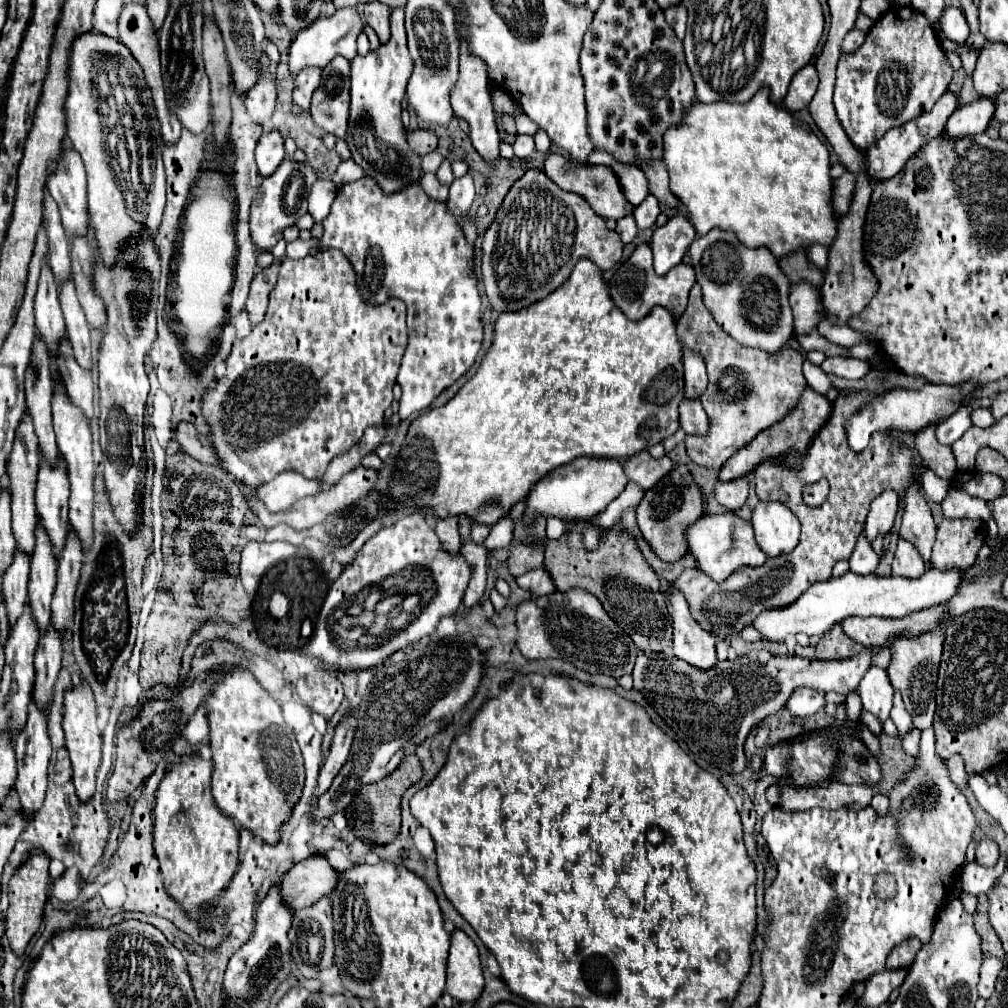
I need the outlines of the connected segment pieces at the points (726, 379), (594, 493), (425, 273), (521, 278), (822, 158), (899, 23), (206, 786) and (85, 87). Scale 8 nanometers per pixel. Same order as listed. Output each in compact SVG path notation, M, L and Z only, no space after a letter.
M698 284L690 290L688 306L678 318L678 336L684 346L692 348L704 358L708 368L710 382L700 402L710 418L710 434L706 438L686 436L688 456L700 466L720 468L758 432L790 414L794 404L798 404L798 398L808 388L802 374L804 356L798 350L786 346L786 350L780 354L770 356L762 350L740 346L714 322L712 314L702 302Z
M582 456L574 462L556 468L546 478L542 478L526 496L526 510L522 524L530 530L538 518L560 518L562 522L576 522L596 516L604 506L608 506L628 484L626 474L622 472L622 462L614 458L592 458Z
M368 176L344 184L338 190L332 210L322 226L322 248L338 248L346 254L346 258L350 258L358 276L358 290L364 300L384 302L386 298L396 296L408 306L408 346L398 372L398 382L402 386L400 418L406 420L414 412L428 408L432 400L448 386L448 382L458 380L474 364L474 358L480 350L480 294L476 274L470 274L468 264L472 250L448 206L428 198L418 184L406 186L392 194L384 194L384 190L378 188L378 184Z
M528 168L526 174L512 184L496 212L496 218L482 236L482 280L488 300L498 314L518 312L546 298L562 282L566 282L580 258L588 258L602 270L610 270L614 264L620 262L622 248L624 244L618 234L606 228L604 218L594 214L592 206L582 196L560 190L554 182L550 182L550 178L546 178L542 170Z
M760 88L744 104L696 102L684 122L664 134L664 164L670 174L670 190L686 204L700 234L712 228L734 232L744 246L766 246L778 260L812 244L830 248L838 234L838 216L832 212L830 152L810 128L796 122L788 110L772 104L766 88Z
M908 6L890 8L866 34L864 44L854 54L842 54L836 70L836 88L834 88L834 108L840 118L842 128L856 148L866 150L878 138L882 138L890 128L902 126L904 122L922 116L926 110L932 110L934 102L946 94L954 70L944 58L944 50L938 44L938 36L928 18Z
M200 754L184 756L182 762L172 764L170 772L164 774L158 790L156 790L156 806L154 806L154 852L160 860L160 872L164 878L164 886L168 894L180 902L180 906L196 920L202 920L200 908L210 906L218 894L230 884L236 866L238 866L238 828L234 820L226 818L214 806L214 798L210 792L210 776L212 776L212 762L204 760Z
M94 30L86 32L86 34L78 34L78 38L74 38L72 48L70 48L70 56L68 56L68 96L66 96L66 136L72 142L72 146L80 152L84 166L86 166L86 176L88 176L88 212L90 212L90 224L94 226L96 232L96 242L98 248L104 256L106 266L112 266L118 254L118 248L122 246L122 242L128 236L142 236L142 234L150 234L156 236L158 226L160 226L160 218L162 218L162 194L156 196L158 206L150 206L150 208L126 208L126 196L122 196L122 188L124 184L120 182L122 178L116 176L114 166L110 164L110 158L106 154L106 146L104 146L104 136L102 136L102 120L98 120L98 104L96 104L96 92L92 90L92 80L96 76L96 52L106 52L110 56L118 56L120 58L120 82L128 88L128 86L136 86L136 98L140 100L140 96L146 90L146 78L140 72L140 64L136 62L136 58L130 54L128 46L116 38L106 38L106 34L94 34Z

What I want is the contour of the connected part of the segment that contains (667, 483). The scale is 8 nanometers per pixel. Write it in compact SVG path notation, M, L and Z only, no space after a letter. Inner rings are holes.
M678 464L666 478L646 490L642 502L638 504L638 528L644 540L664 562L678 562L688 552L686 526L706 514L704 506L704 494L700 492L694 476L688 472L688 466Z

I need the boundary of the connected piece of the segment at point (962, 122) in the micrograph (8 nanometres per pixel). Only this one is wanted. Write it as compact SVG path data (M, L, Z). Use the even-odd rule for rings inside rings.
M982 98L976 100L968 106L960 106L946 122L944 136L952 138L964 138L964 136L974 136L982 134L992 120L994 114L994 100Z

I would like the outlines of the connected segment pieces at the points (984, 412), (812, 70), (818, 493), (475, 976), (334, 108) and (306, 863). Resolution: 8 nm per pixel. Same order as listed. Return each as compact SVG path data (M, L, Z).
M978 408L972 412L972 422L974 422L974 426L988 428L994 424L994 416L990 414L990 408Z
M808 64L806 68L798 70L790 82L790 90L784 98L784 104L788 110L802 110L810 104L814 90L818 88L818 70L814 64Z
M822 479L818 483L804 487L803 499L809 506L815 507L821 505L826 500L828 493L829 483L826 479Z
M454 930L450 942L446 992L458 1002L472 1002L484 988L478 948L462 930Z
M342 56L334 58L322 70L322 82L312 96L310 116L318 128L338 138L346 136L350 108L350 62Z
M310 856L294 864L282 876L280 894L286 906L296 912L314 904L318 898L328 896L334 890L336 880L338 872L322 856Z

